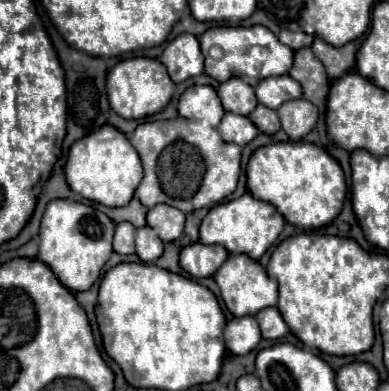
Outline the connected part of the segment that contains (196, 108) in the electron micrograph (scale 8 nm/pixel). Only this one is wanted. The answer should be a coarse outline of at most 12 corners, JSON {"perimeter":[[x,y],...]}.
{"perimeter":[[192,86],[178,114],[216,128],[224,108],[212,86]]}

